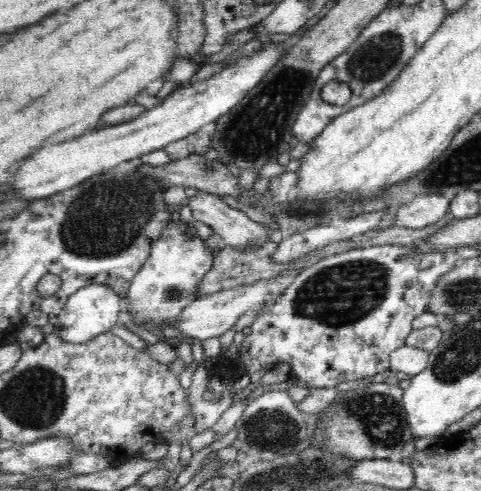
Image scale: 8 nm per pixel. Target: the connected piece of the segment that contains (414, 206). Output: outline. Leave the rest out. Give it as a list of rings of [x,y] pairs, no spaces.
[[[417,195],[408,204],[399,205],[396,227],[420,229],[446,218],[450,200],[443,195]]]

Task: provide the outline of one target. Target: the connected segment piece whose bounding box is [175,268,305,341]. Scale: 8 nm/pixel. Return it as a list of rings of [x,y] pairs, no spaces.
[[[288,270],[288,272],[282,272],[282,275],[276,276],[269,280],[260,280],[252,285],[240,286],[234,289],[222,290],[216,293],[204,295],[199,299],[194,299],[187,307],[183,308],[179,321],[175,324],[175,327],[182,333],[178,337],[177,341],[185,341],[189,339],[197,339],[200,341],[206,340],[206,338],[219,337],[222,333],[225,333],[229,328],[234,327],[236,321],[247,310],[255,310],[261,305],[265,304],[265,309],[272,306],[278,299],[282,298],[282,294],[287,292],[290,288],[290,284],[294,282],[296,276],[300,276],[302,270]]]

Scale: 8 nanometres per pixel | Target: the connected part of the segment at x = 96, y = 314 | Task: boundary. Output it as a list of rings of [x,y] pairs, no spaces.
[[[88,284],[67,298],[64,308],[54,317],[54,332],[66,343],[87,343],[119,324],[120,299],[120,295],[104,284]]]

